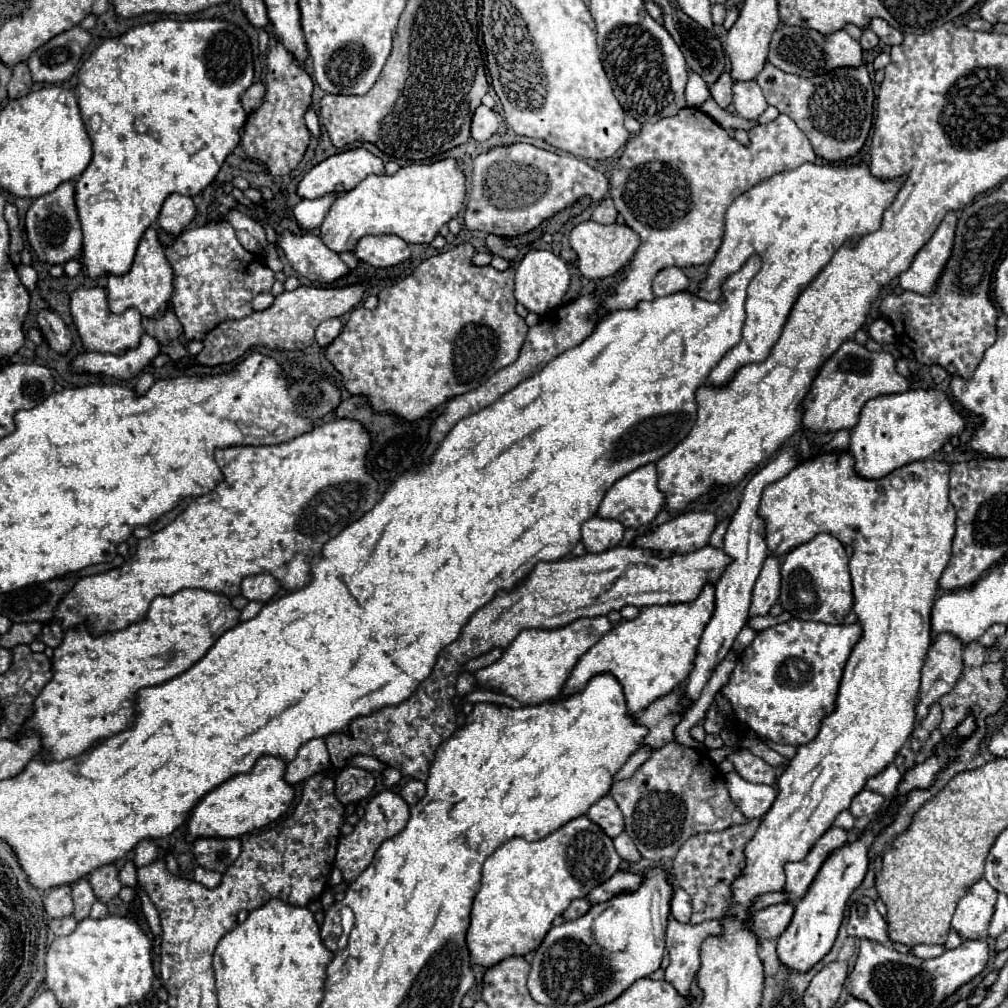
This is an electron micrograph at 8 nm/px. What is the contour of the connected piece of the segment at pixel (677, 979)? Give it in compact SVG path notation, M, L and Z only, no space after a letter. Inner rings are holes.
M670 919L666 931L666 951L670 965L666 967L666 981L670 981L678 993L688 995L690 983L700 969L700 945L712 935L722 935L722 921L710 919L698 925L682 925Z

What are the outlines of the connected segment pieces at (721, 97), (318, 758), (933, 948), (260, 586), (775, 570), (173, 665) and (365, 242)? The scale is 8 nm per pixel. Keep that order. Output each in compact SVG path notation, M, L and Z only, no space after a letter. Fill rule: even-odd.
M722 73L720 79L710 87L710 93L714 97L714 101L720 105L720 107L728 107L732 103L732 79L730 79L730 73Z
M312 739L298 749L294 761L288 763L286 781L290 785L306 781L310 775L330 767L330 755L326 751L326 739Z
M914 945L912 947L912 955L920 957L920 959L930 959L930 957L938 957L940 953L944 953L942 945Z
M268 573L250 575L240 585L240 591L248 601L270 601L278 589L280 583Z
M770 555L764 561L764 567L756 579L748 617L752 619L758 615L768 615L768 611L776 603L778 595L780 595L780 563L776 557Z
M184 589L170 597L156 597L150 605L148 617L122 631L92 637L86 623L68 629L64 633L62 643L54 649L52 657L54 677L34 701L34 713L24 725L24 731L36 729L42 735L42 749L46 749L46 759L62 761L68 757L82 755L96 741L112 737L134 725L134 713L136 713L134 707L140 689L166 683L178 677L180 673L188 671L208 653L208 649L216 643L216 639L234 625L238 625L238 621L240 611L234 609L225 596L204 589Z
M366 235L358 239L354 255L374 267L392 267L410 257L410 247L398 235Z

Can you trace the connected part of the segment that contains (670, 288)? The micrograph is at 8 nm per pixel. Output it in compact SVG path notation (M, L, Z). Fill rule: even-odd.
M666 267L654 277L652 291L656 297L670 295L676 291L688 291L688 277L682 273L680 267Z

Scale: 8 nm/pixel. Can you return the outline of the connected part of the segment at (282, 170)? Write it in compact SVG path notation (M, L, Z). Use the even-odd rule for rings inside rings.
M276 43L268 51L268 71L266 71L266 95L262 105L252 111L242 127L242 149L248 157L256 159L268 175L282 177L288 175L300 161L308 147L310 133L304 123L304 113L312 99L314 83L310 75L302 69L298 61Z

